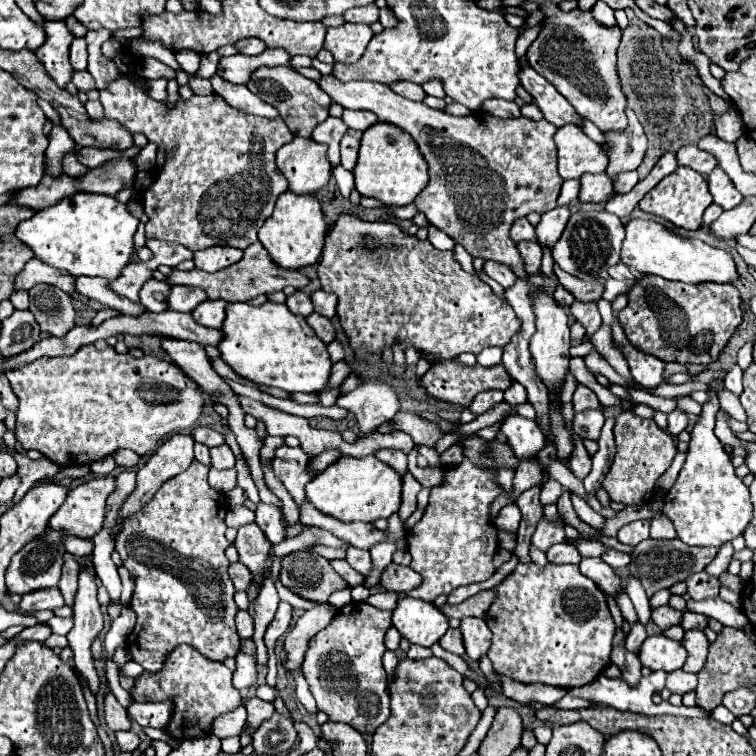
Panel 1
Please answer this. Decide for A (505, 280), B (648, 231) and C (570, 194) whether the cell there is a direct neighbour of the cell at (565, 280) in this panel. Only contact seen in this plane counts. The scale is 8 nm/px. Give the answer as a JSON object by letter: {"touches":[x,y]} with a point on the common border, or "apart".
{"A":"apart","B":"apart","C":"apart"}

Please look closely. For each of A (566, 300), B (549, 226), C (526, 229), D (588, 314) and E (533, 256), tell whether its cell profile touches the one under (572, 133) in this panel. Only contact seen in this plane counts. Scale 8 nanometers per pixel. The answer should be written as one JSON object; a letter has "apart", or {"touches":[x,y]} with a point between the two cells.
{"A":"apart","B":"apart","C":"apart","D":"apart","E":"apart"}

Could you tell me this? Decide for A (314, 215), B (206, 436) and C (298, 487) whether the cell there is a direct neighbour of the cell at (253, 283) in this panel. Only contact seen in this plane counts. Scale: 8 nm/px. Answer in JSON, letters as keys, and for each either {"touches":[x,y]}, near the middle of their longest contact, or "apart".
{"A":{"touches":[273,261]},"B":"apart","C":"apart"}

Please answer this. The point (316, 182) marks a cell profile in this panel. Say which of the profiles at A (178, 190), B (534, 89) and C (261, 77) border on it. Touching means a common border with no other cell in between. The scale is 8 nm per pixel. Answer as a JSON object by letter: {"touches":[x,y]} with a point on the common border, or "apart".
{"A":{"touches":[278,166]},"B":"apart","C":{"touches":[302,136]}}

